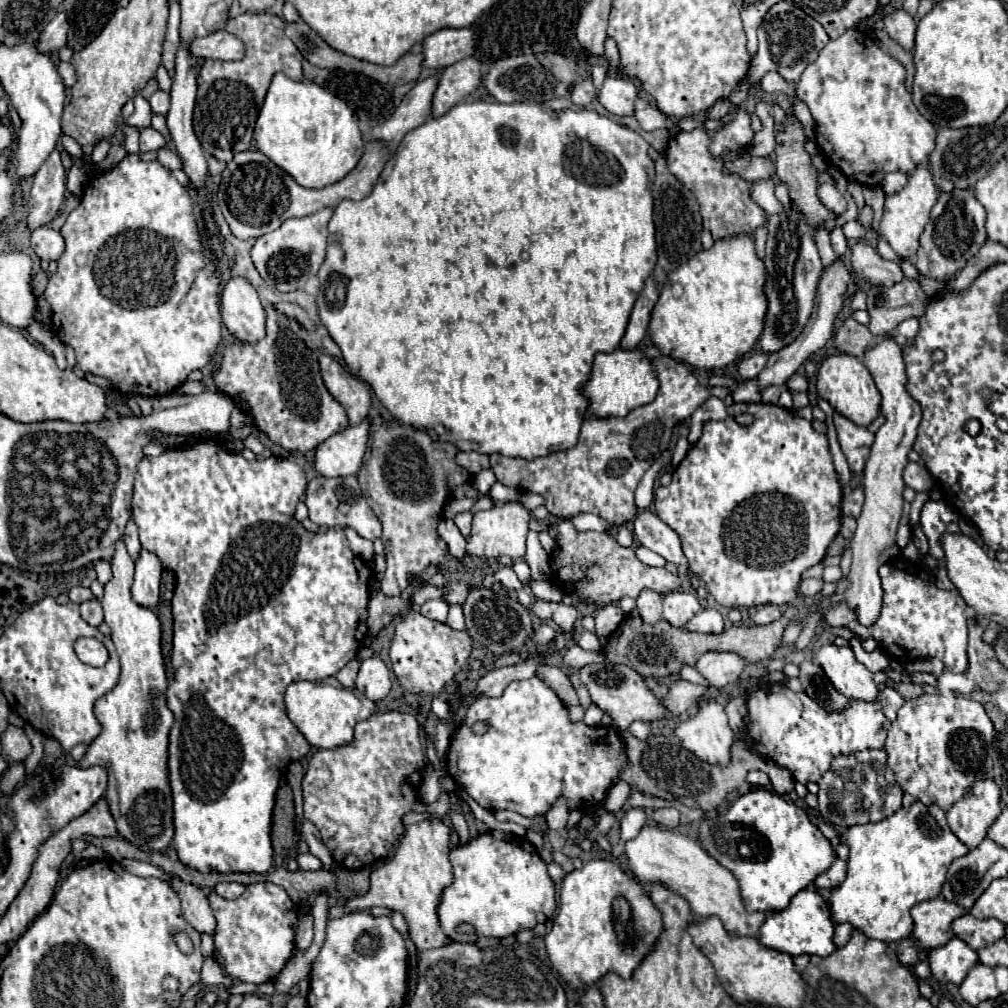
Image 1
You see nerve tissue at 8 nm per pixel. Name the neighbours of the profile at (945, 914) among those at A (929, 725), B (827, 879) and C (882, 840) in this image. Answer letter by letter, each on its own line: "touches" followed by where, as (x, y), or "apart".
A: apart
B: apart
C: touches (916, 905)

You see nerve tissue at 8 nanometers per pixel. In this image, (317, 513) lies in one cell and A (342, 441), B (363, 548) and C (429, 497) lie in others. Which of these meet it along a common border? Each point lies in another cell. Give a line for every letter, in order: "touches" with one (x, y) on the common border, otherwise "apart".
A: touches (334, 476)
B: touches (358, 533)
C: touches (368, 505)

